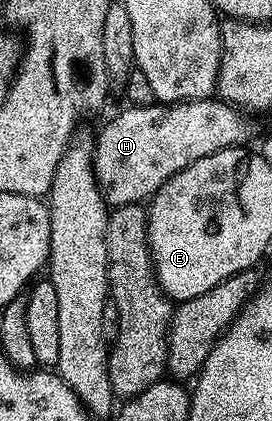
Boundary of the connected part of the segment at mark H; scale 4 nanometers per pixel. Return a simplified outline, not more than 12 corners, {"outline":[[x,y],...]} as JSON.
{"outline":[[221,99],[125,107],[94,142],[107,206],[247,144]]}

